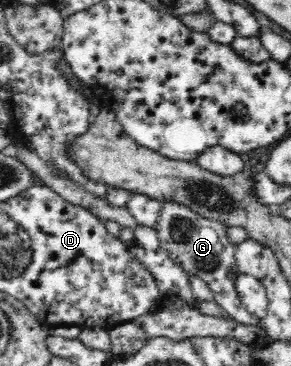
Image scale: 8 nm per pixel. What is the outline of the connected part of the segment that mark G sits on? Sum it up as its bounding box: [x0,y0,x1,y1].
[154,200,261,326]

